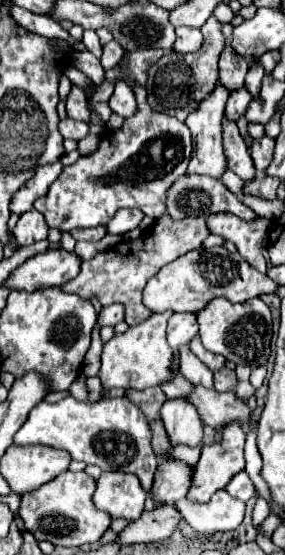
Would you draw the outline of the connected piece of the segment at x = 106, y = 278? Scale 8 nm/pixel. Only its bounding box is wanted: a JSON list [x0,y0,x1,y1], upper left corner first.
[61,216,209,326]

